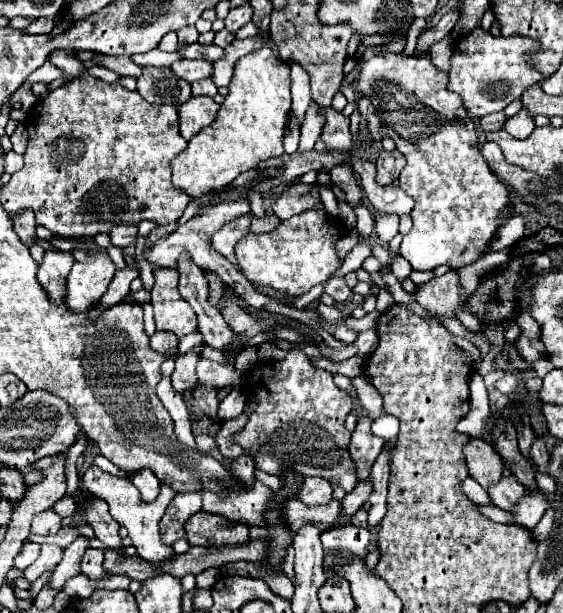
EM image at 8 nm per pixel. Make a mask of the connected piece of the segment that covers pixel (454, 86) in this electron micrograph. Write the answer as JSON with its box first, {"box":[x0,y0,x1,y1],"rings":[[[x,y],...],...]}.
{"box":[447,27,545,117],"rings":[[[477,27],[467,37],[457,39],[453,45],[447,89],[463,99],[465,109],[473,117],[503,111],[513,99],[519,99],[529,85],[545,79],[523,59],[523,53],[537,49],[539,43],[531,41],[529,37],[493,37],[491,33],[485,33],[481,27]]]}

